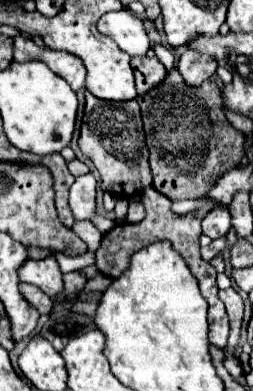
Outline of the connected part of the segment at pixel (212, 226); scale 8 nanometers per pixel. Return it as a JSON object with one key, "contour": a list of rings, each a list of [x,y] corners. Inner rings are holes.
{"contour":[[[212,209],[208,215],[202,219],[202,233],[208,235],[210,239],[224,237],[230,231],[230,213],[226,209]]]}

